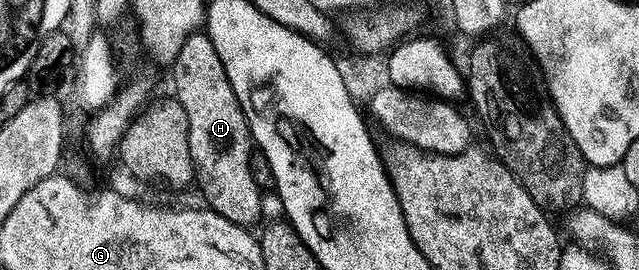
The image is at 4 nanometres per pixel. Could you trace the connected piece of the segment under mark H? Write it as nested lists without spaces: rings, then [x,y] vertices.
[[[198,32],[187,36],[187,40],[183,40],[183,46],[179,48],[177,59],[171,64],[172,70],[173,86],[177,89],[175,97],[179,104],[183,104],[183,112],[187,112],[195,186],[196,189],[201,189],[201,194],[205,197],[204,205],[235,224],[246,228],[252,227],[254,225],[252,222],[261,214],[261,198],[263,198],[263,192],[251,176],[251,164],[249,163],[255,143],[253,135],[249,132],[243,108],[231,88],[231,80],[227,80],[223,60],[219,60],[219,52],[215,52],[215,44],[211,44],[208,33]]]

